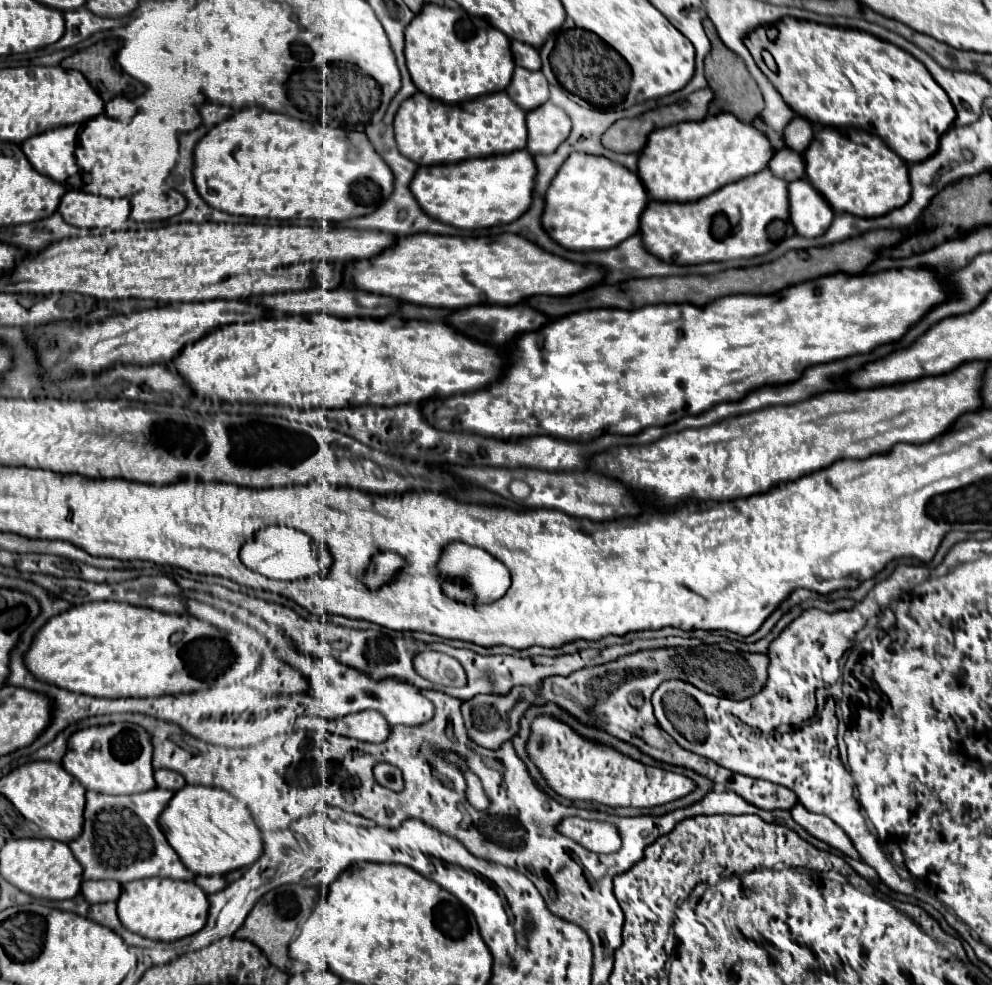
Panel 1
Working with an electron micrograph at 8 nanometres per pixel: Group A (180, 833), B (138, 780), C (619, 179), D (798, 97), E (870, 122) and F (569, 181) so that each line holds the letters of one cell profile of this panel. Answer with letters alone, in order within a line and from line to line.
A
B
C F
D E

